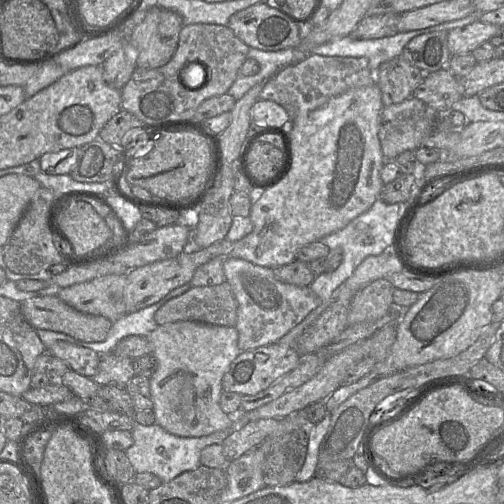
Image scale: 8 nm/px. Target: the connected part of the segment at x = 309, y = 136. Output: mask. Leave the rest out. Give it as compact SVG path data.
M375 83L352 88L332 97L323 106L290 119L292 165L290 171L275 186L255 195L250 219L253 230L235 242L231 256L259 266L276 268L296 259L296 252L306 244L344 228L350 221L367 211L379 197L384 186L380 177L387 161L382 153L378 132L383 109L382 93Z

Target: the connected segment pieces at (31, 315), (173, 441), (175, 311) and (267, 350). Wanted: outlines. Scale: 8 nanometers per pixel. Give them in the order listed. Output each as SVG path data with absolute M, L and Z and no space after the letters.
M58 295L37 296L21 302L21 311L26 321L34 329L51 330L72 336L85 342L104 341L113 325L113 322L102 316L80 312L62 301Z
M136 422L131 432L134 443L125 451L125 453L132 466L134 467L136 473L150 472L158 476L162 480L162 483L170 482L172 479L186 471L197 469L201 465L201 451L211 444L223 444L224 440L233 431L235 431L235 429L237 429L237 425L234 425L234 427L229 430L216 431L206 436L181 437L166 431L163 427L156 423L153 425L145 426Z
M225 281L215 286L192 286L188 291L170 299L155 313L158 325L165 325L177 321L194 321L211 325L235 327L237 322L238 303L230 284Z
M279 343L241 352L225 373L222 379L222 388L225 391L236 392L241 395L255 395L296 368L299 358L300 355L294 348Z

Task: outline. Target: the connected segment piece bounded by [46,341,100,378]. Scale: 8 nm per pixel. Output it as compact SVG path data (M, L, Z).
M58 341L46 352L63 360L69 369L81 375L92 378L98 371L100 354L90 348Z

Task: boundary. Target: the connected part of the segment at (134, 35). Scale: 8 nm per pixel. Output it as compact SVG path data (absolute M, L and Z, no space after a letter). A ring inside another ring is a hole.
M161 7L147 10L144 20L134 28L129 39L137 50L136 67L153 69L165 65L177 49L182 18L174 11Z

